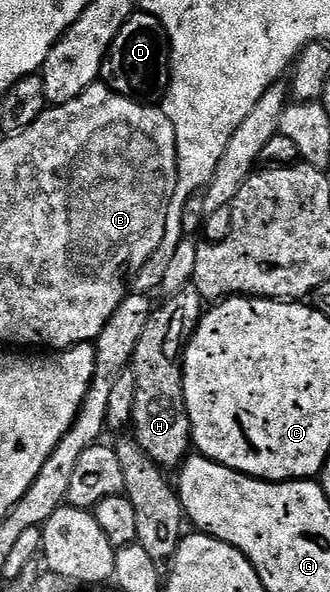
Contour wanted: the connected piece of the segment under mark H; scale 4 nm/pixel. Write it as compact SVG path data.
M188 286L175 297L162 301L152 311L133 361L135 405L133 406L133 438L145 450L154 464L164 470L178 469L193 448L191 423L187 417L187 401L183 395L183 365L181 353L197 330L205 311L203 296L194 286Z

